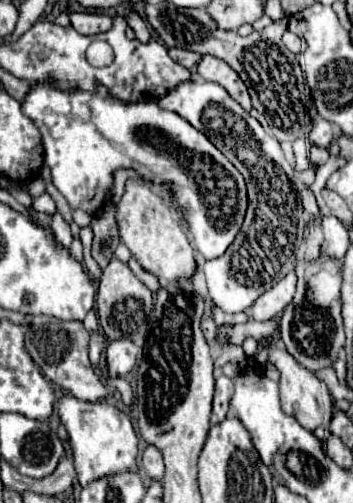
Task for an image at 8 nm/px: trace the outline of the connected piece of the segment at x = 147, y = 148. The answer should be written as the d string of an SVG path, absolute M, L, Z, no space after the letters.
M32 84L22 102L22 112L28 114L28 118L38 126L42 134L44 162L52 170L52 182L72 208L82 208L88 214L96 214L104 206L108 188L112 186L112 172L116 168L134 168L154 186L162 182L172 182L176 186L172 206L186 216L194 246L206 260L222 256L238 234L248 204L244 178L234 168L234 164L180 114L160 108L156 102L124 104L110 98L102 86L96 90L96 94L90 94L82 90L60 92L50 84Z

